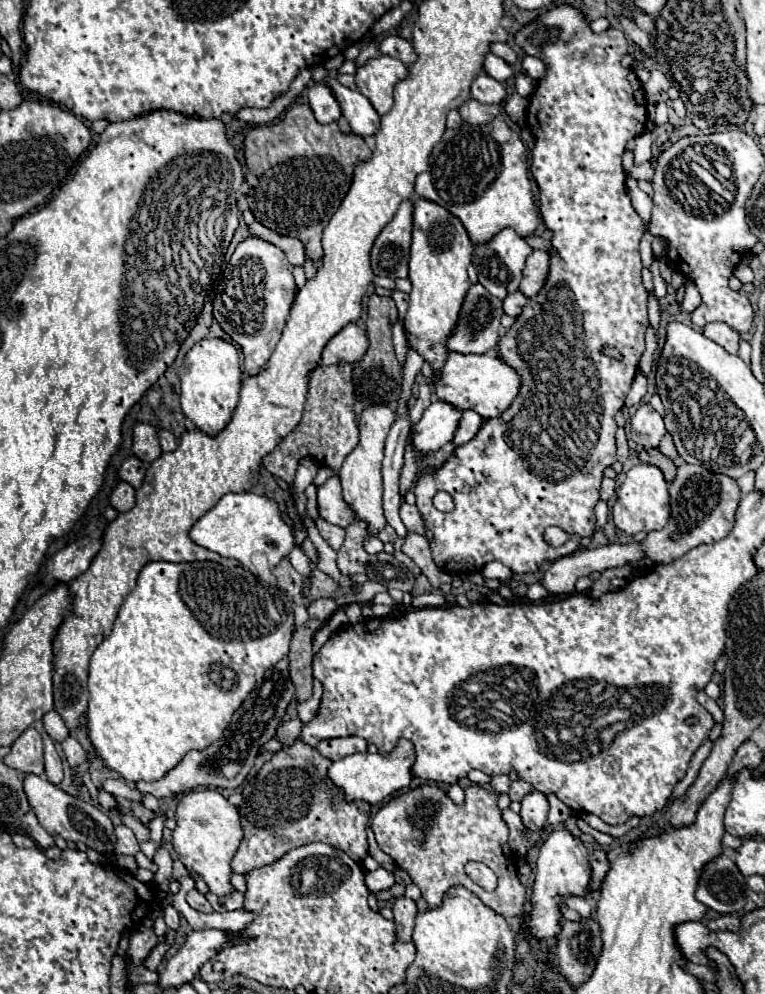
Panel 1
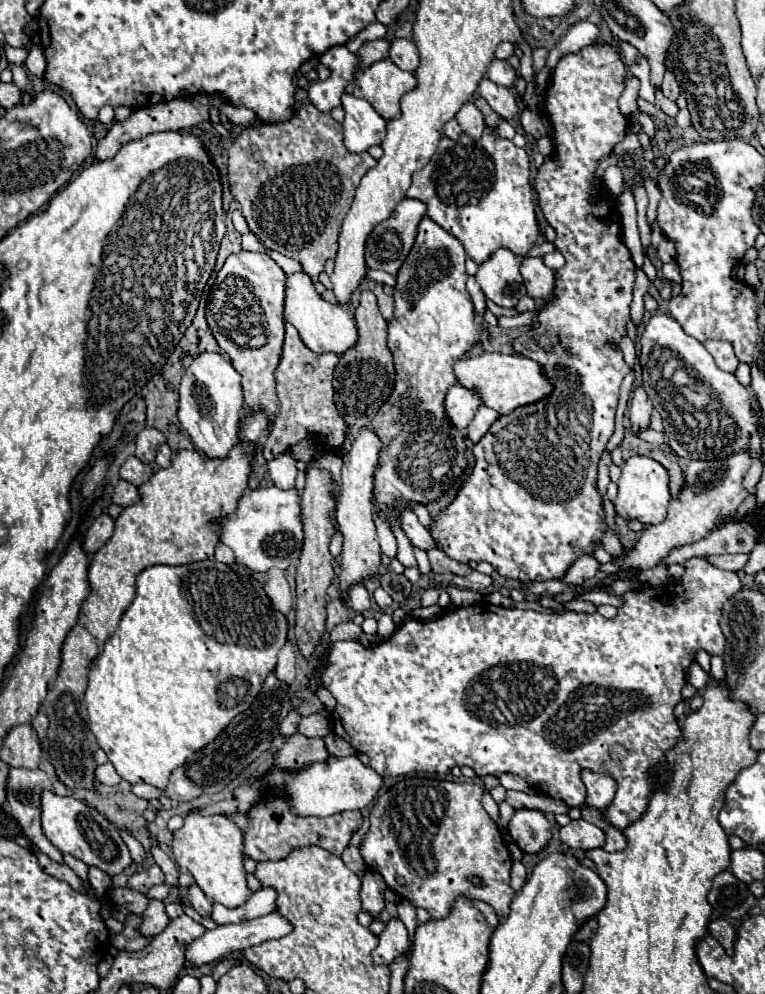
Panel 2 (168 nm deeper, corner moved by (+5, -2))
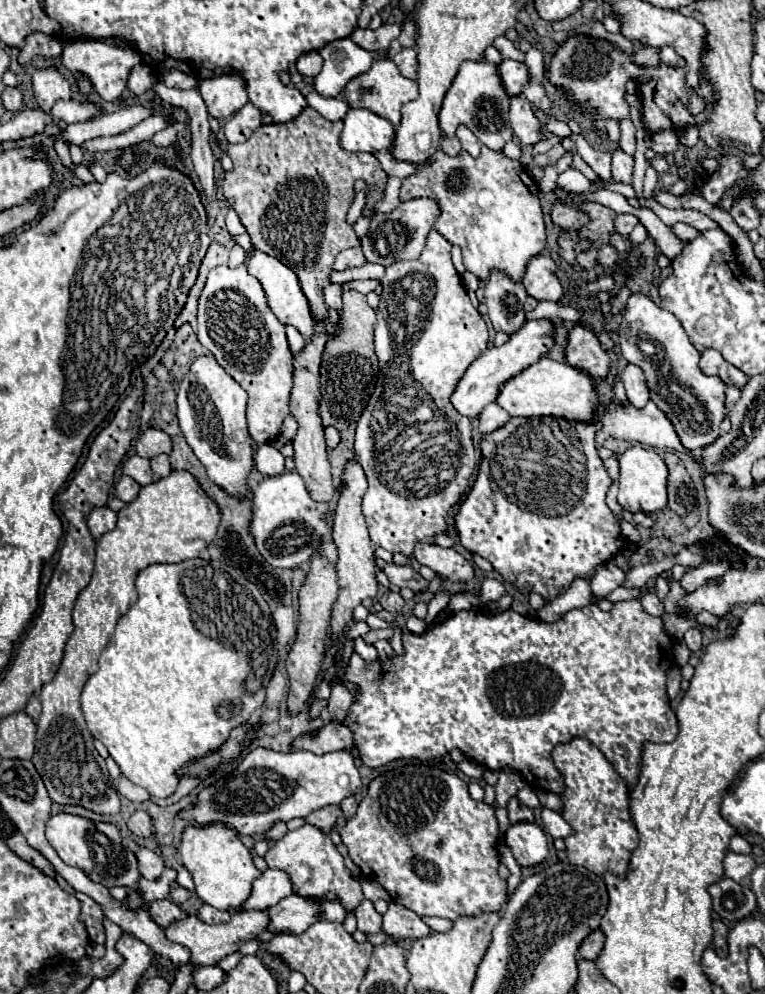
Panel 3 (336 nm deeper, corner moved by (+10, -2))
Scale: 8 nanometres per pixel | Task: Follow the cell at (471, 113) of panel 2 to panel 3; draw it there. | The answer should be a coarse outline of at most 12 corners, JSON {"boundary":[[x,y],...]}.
{"boundary":[[458,126],[456,136],[470,156],[480,154],[480,142],[468,126]]}

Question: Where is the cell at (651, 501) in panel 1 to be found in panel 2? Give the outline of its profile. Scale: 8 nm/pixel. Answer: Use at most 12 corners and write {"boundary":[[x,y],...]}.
{"boundary":[[649,456],[623,464],[615,510],[647,526],[667,516],[669,474]]}

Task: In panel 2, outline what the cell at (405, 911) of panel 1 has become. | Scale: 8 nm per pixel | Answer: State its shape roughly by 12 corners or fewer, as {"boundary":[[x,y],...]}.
{"boundary":[[389,920],[373,950],[373,966],[391,964],[409,946],[407,928]]}

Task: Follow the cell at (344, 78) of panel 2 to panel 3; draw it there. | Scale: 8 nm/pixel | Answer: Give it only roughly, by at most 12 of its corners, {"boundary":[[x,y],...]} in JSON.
{"boundary":[[350,38],[320,50],[314,90],[338,98],[346,82],[378,58]]}

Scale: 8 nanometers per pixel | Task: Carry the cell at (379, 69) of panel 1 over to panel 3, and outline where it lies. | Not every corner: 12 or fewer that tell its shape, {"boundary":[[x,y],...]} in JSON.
{"boundary":[[390,58],[342,90],[350,108],[400,122],[402,104],[418,96]]}

